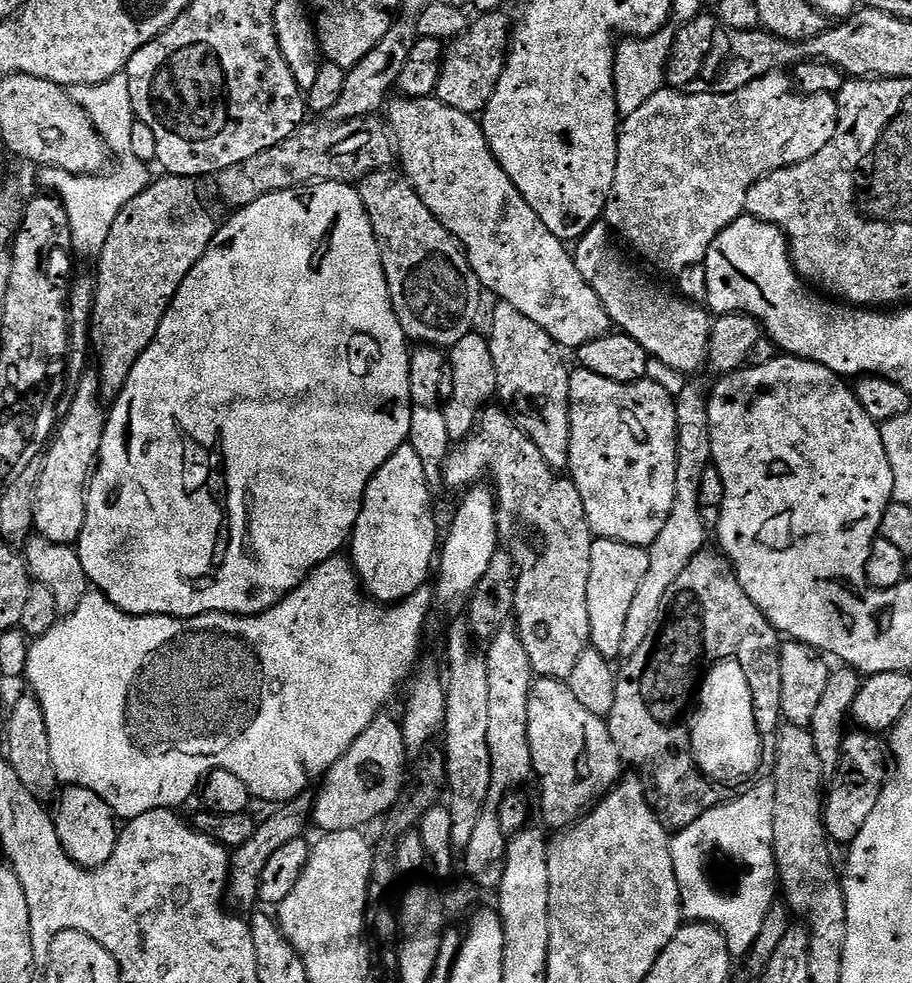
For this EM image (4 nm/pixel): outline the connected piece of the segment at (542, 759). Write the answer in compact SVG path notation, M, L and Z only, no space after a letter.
M543 678L537 679L533 683L530 690L530 706L528 707L528 737L530 738L530 748L532 750L532 767L535 775L540 776L540 804L538 800L538 808L544 811L544 820L550 827L556 828L552 830L563 830L571 828L577 820L581 819L603 797L605 794L612 791L621 779L622 761L620 759L620 751L614 742L614 738L610 738L610 730L606 723L605 717L595 716L590 714L590 710L586 710L586 706L581 706L578 698L574 698L574 690L570 690L570 686L563 680L546 680Z

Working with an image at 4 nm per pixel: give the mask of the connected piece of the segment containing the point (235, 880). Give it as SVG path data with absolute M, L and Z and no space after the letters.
M306 791L299 793L295 800L279 805L273 811L276 813L269 820L263 821L261 819L257 823L254 834L250 834L250 842L246 842L241 848L237 848L231 853L226 900L237 913L248 914L257 907L260 899L262 869L266 867L266 862L270 862L272 855L281 846L286 846L286 842L294 842L301 839L305 835L304 831L310 828L310 809L313 799L313 793Z

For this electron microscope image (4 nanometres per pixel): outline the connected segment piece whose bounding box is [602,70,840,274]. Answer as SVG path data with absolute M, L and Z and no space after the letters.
M777 70L742 86L742 90L731 92L730 94L686 94L685 92L675 91L667 86L660 89L654 98L643 104L634 114L623 117L620 125L620 135L616 137L618 142L618 162L614 166L614 186L608 195L608 201L604 207L603 223L607 224L609 229L617 237L620 236L645 260L648 264L653 264L660 272L672 272L679 274L686 270L686 266L703 264L704 259L708 257L710 246L726 226L730 226L739 216L745 215L746 194L754 182L758 182L766 174L774 170L782 170L786 166L794 166L806 158L814 158L830 138L834 138L834 130L838 130L838 118L840 111L836 105L835 96L826 94L814 94L805 96L803 92L794 90L794 81L791 75Z

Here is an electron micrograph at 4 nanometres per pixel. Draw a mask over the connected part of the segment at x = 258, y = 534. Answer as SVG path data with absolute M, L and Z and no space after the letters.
M319 182L303 188L291 188L274 194L266 194L258 198L258 202L250 202L250 206L231 213L228 221L221 223L216 229L216 236L210 242L206 254L186 274L186 282L174 294L174 302L166 310L162 318L162 326L158 326L158 334L154 334L154 342L146 346L142 358L134 362L134 370L130 370L130 378L126 378L126 386L122 394L111 405L104 421L104 437L100 447L100 455L95 469L88 481L88 501L86 502L86 522L82 526L82 534L78 541L78 551L82 558L82 570L86 570L88 583L95 591L103 592L105 598L118 610L128 616L177 616L185 620L191 616L201 616L211 612L225 612L235 616L256 616L260 612L270 610L284 596L289 596L298 585L308 577L322 562L330 557L343 553L351 541L352 531L358 522L358 514L362 510L362 502L366 494L366 486L376 471L398 450L398 446L408 443L410 434L410 414L412 399L410 398L410 341L405 336L398 322L398 314L394 314L394 306L390 302L390 290L386 286L386 274L382 270L382 258L378 250L378 242L374 238L374 230L370 226L370 218L366 214L366 206L362 206L359 191L353 185L338 182Z

